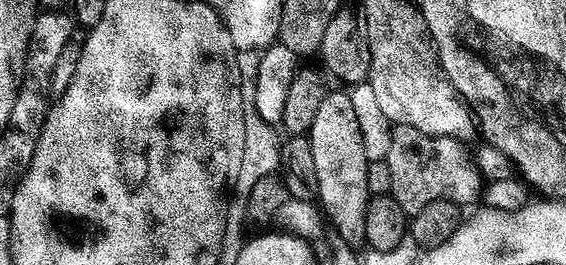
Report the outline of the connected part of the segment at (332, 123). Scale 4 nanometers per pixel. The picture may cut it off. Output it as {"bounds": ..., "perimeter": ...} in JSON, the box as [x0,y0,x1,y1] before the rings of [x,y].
{"bounds":[309,91,369,249],"perimeter":[[[328,91],[324,95],[321,106],[317,106],[317,118],[313,118],[309,139],[313,150],[313,166],[317,166],[317,200],[322,215],[329,221],[333,231],[341,234],[349,247],[362,249],[367,243],[365,210],[369,199],[369,161],[361,142],[361,126],[357,126],[357,114],[353,111],[353,102],[346,91]]]}

